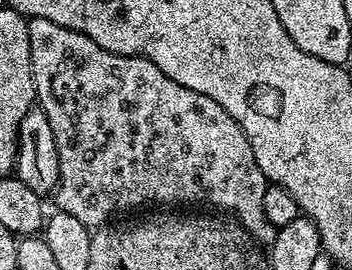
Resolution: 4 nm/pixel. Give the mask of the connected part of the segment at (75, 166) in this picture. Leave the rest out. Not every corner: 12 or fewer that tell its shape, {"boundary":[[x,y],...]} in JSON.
{"boundary":[[29,19],[56,209],[213,208],[268,244],[243,128],[151,60]]}

